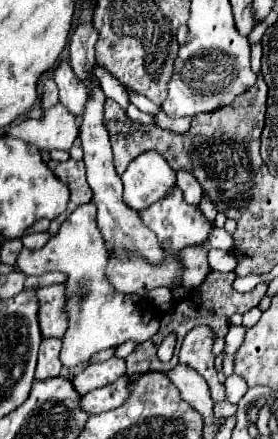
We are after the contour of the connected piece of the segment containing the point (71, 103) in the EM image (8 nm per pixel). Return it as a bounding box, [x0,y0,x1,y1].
[53,62,87,124]

